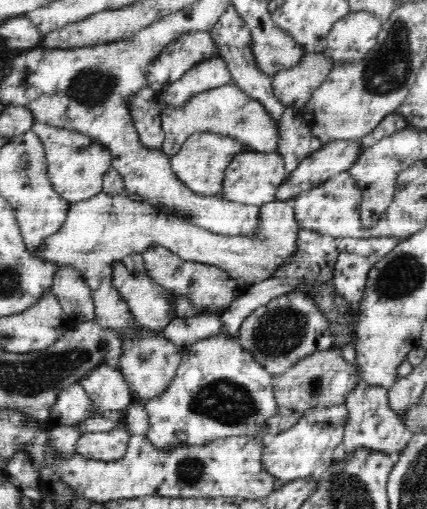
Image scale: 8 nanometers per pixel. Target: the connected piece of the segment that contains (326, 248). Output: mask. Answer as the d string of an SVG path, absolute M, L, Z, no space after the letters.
M299 228L296 240L297 246L291 256L264 281L252 284L244 289L240 297L236 297L219 316L222 322L222 333L230 338L237 338L242 322L261 305L267 304L275 297L295 291L295 287L302 282L328 282L333 277L334 264L338 257L337 240L332 236L321 236L314 231Z

